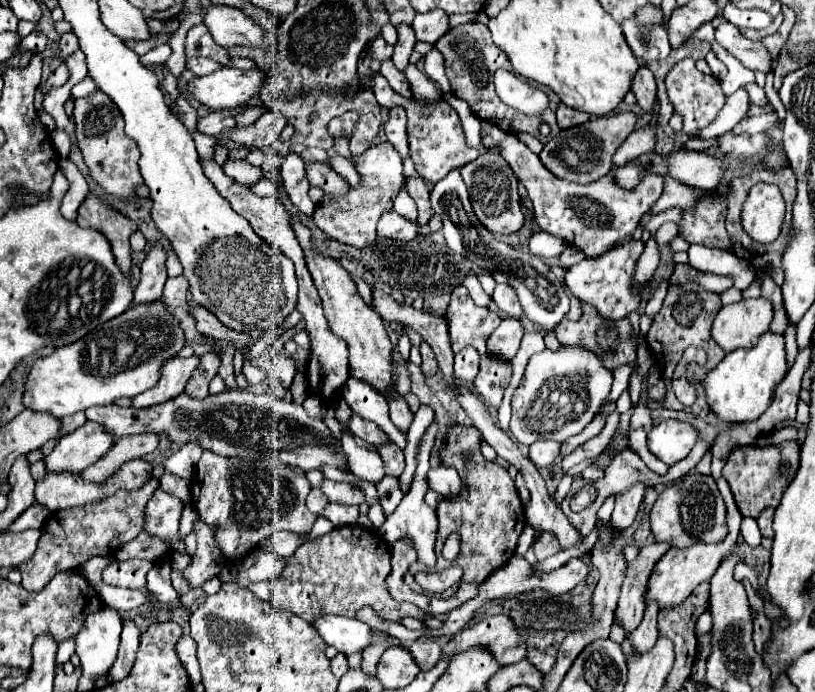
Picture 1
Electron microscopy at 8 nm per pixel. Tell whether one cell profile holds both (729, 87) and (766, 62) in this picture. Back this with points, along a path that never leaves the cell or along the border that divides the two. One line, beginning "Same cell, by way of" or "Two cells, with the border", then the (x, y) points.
Two cells, with the border (715, 40), (730, 55), (736, 57), (744, 67), (753, 70)

